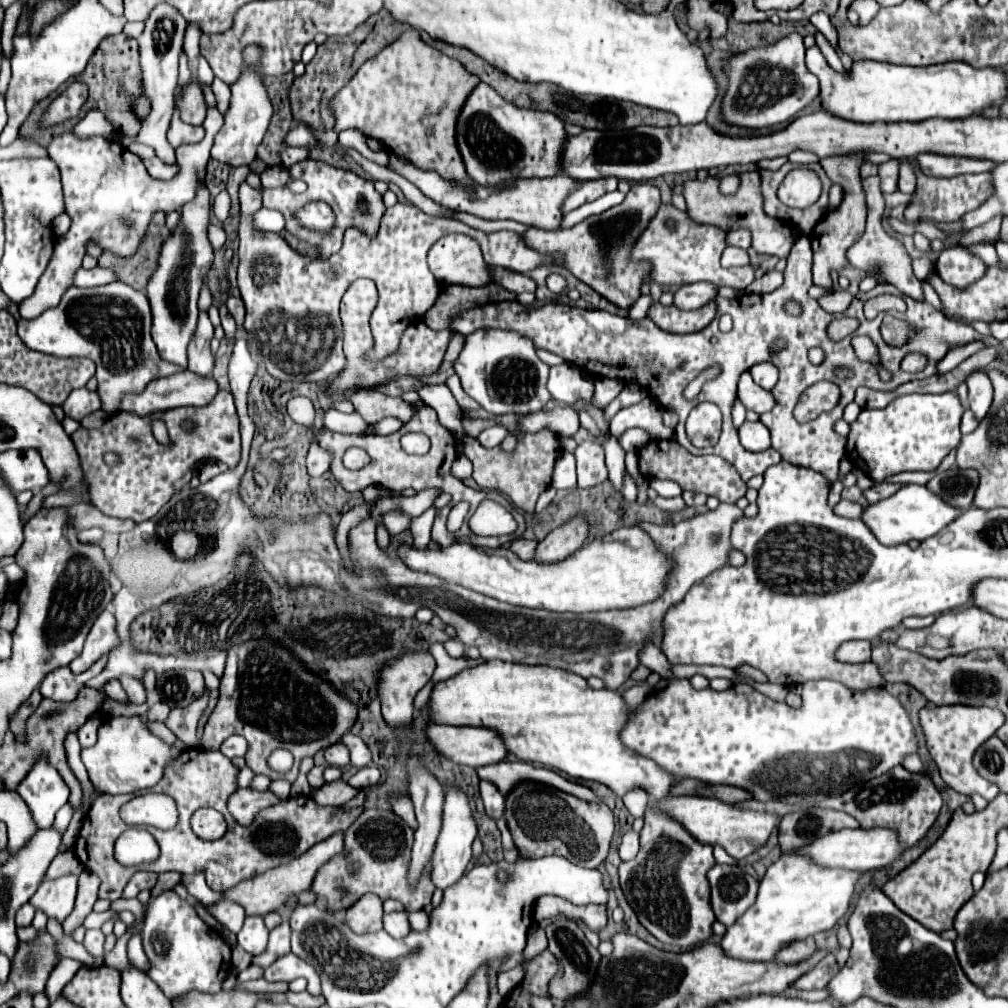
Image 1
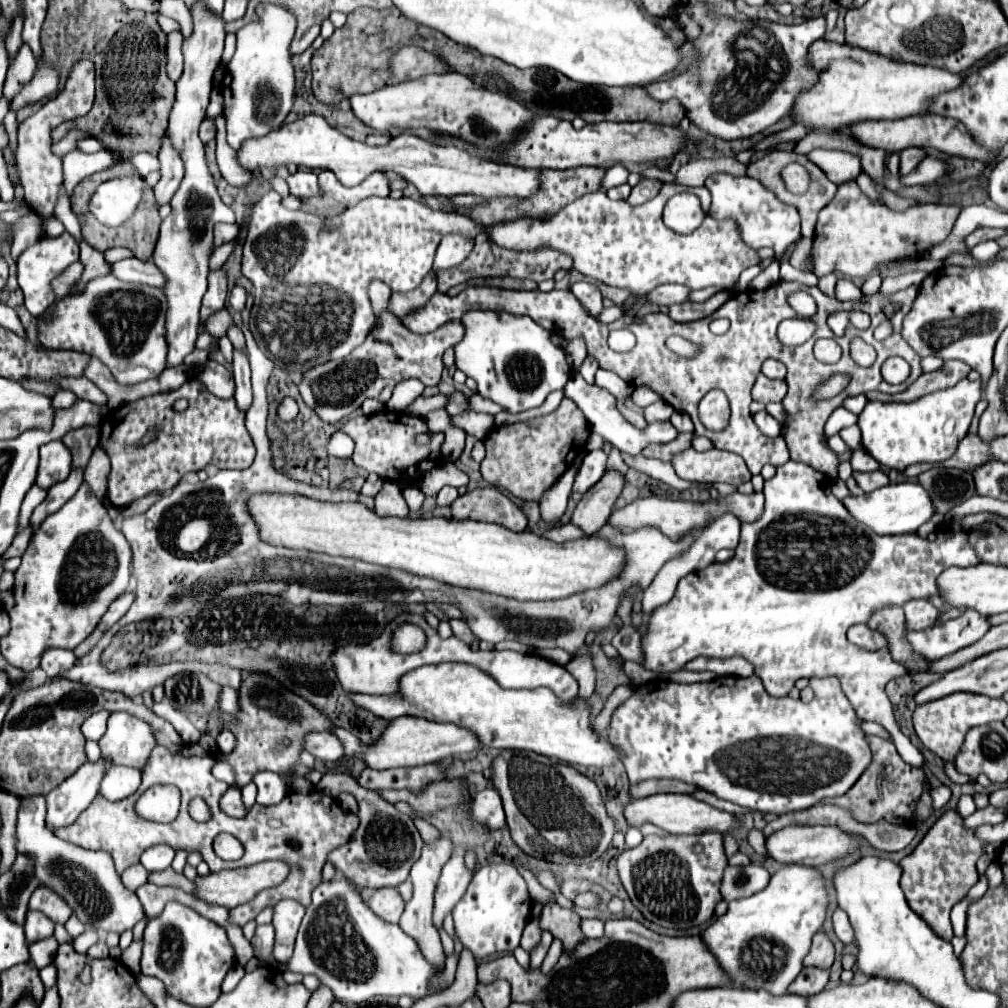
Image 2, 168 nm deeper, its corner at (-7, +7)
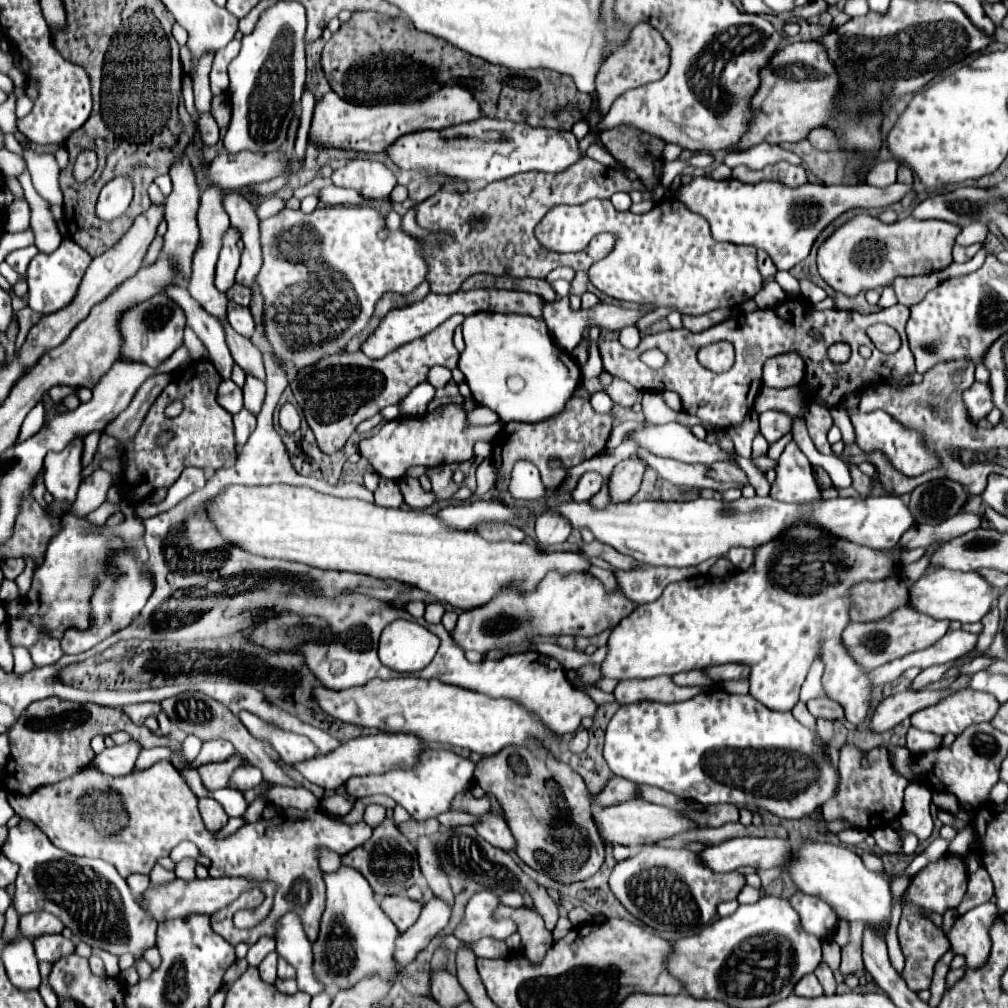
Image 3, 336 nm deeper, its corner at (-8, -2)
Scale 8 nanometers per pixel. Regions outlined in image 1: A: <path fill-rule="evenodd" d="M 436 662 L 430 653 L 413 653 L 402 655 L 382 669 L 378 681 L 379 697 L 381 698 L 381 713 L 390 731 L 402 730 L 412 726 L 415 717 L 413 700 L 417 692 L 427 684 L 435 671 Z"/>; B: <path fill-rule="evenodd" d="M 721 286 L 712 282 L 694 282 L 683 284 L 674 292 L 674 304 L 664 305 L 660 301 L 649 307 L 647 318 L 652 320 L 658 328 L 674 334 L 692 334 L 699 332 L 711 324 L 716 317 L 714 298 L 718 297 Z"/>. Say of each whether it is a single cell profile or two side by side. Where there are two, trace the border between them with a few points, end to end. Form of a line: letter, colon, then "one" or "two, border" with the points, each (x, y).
A: one
B: two, border (713, 301), (708, 301), (704, 305), (693, 309), (682, 309), (673, 304)

